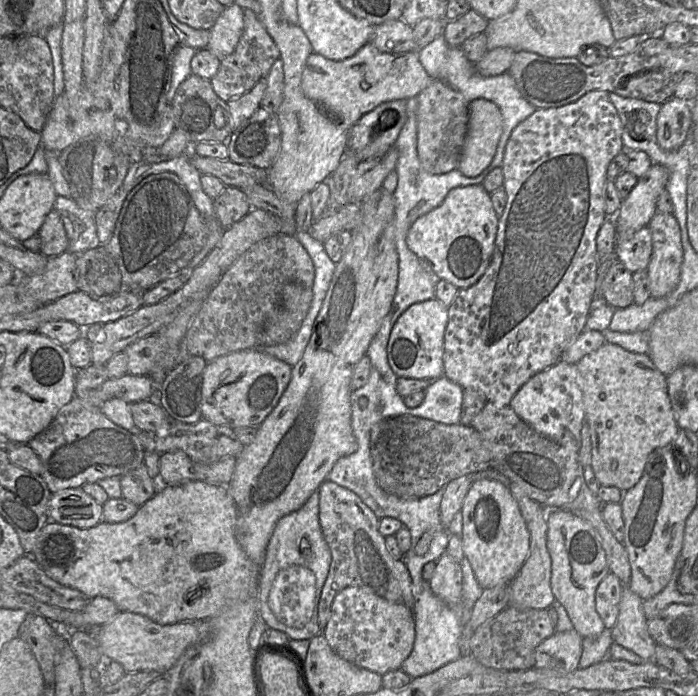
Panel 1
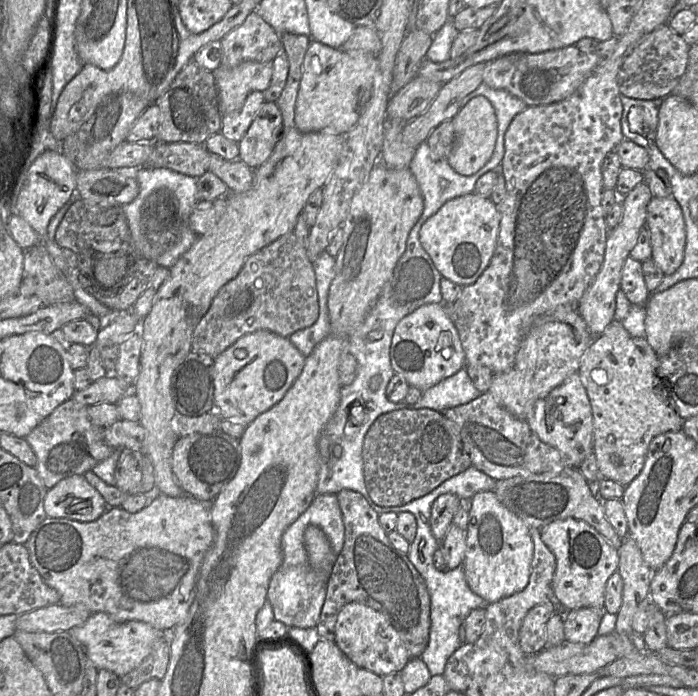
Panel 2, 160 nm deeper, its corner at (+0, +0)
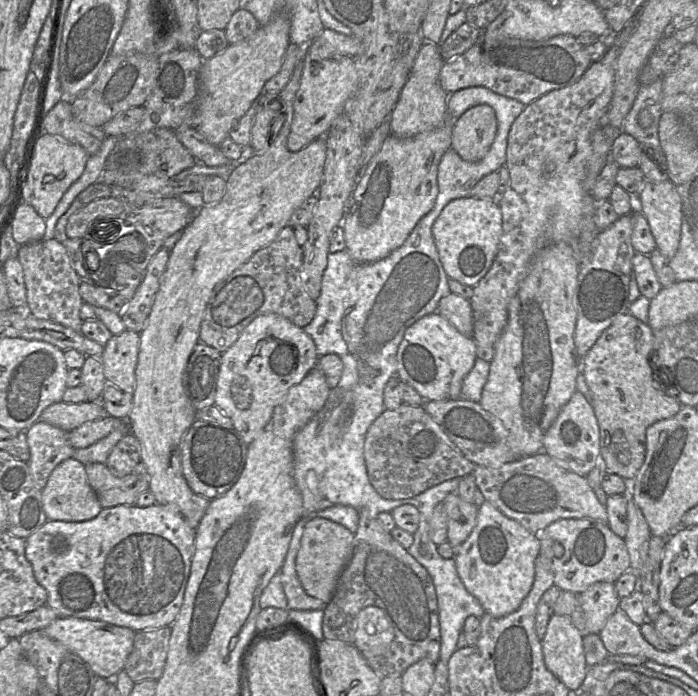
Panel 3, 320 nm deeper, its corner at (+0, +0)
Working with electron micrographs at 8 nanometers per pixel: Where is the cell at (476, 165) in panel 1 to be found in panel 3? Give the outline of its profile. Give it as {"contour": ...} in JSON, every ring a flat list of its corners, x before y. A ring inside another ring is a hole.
{"contour":[[487,104,476,105,452,120,451,149,465,161,480,161,489,151,497,132,493,108]]}

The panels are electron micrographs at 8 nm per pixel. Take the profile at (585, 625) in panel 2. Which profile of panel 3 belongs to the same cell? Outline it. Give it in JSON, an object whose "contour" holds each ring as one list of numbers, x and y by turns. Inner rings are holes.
{"contour":[[597,582,579,595,579,602,585,614,587,633,598,634,619,609,620,598,615,583]]}

